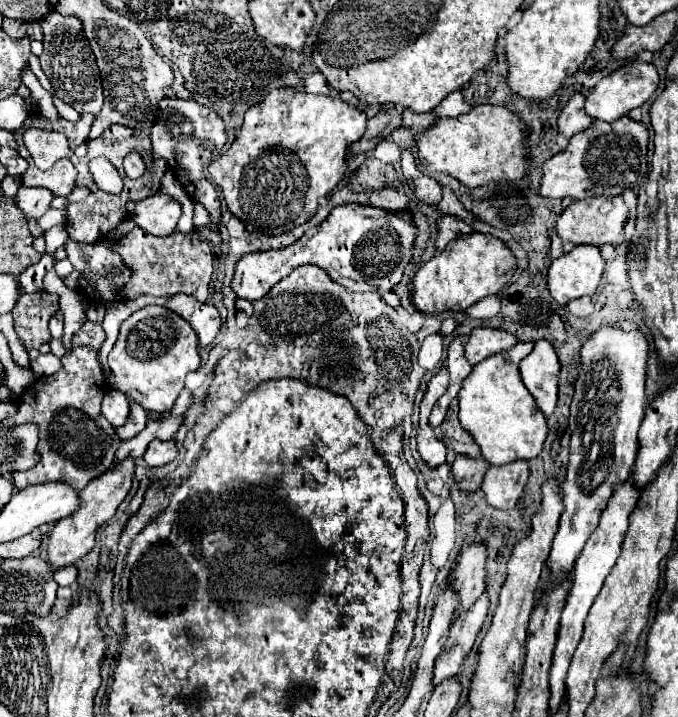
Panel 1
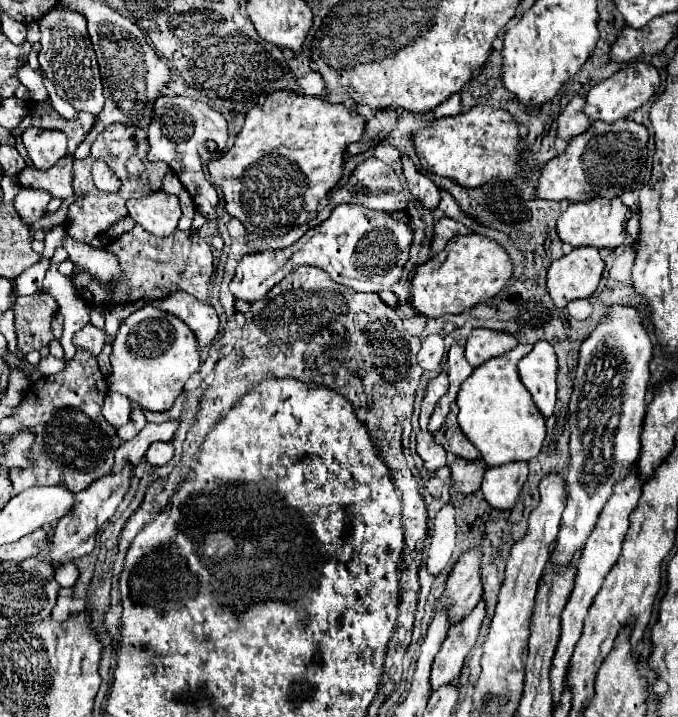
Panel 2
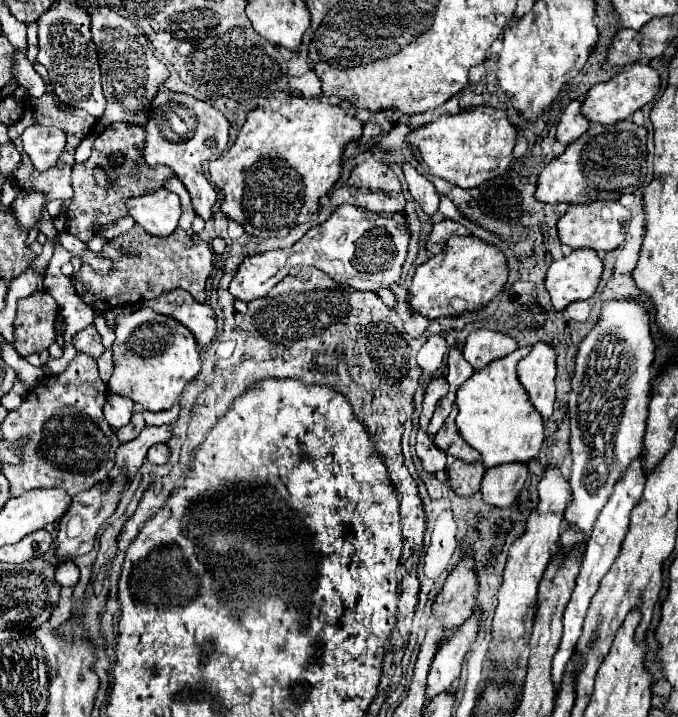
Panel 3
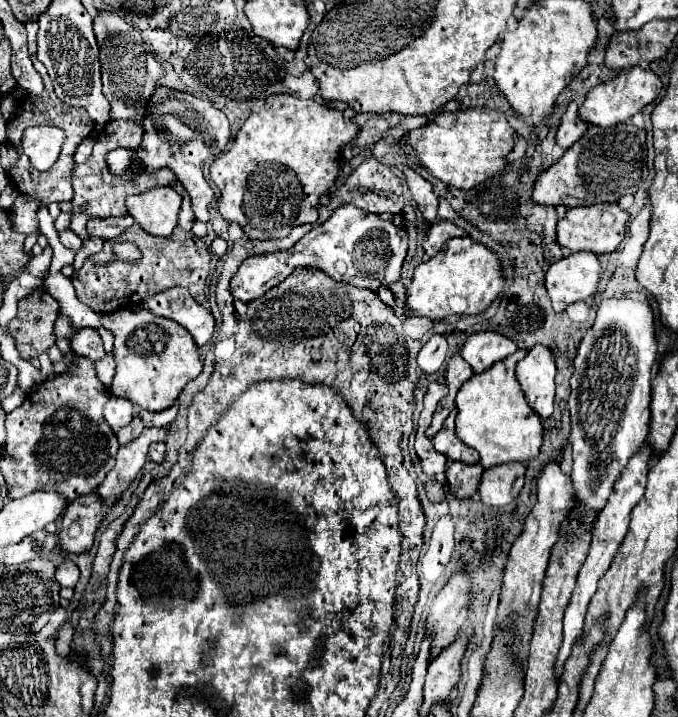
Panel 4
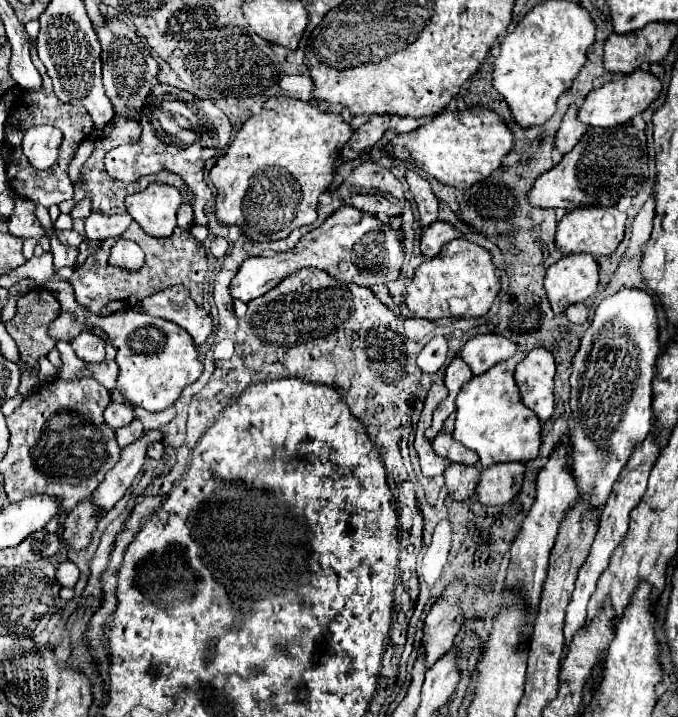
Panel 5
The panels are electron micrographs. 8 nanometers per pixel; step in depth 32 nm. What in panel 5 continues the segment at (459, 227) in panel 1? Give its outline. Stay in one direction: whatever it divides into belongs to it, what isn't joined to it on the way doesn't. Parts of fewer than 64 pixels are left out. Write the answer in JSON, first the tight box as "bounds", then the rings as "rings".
{"bounds":[420,222,462,258],"rings":[[[434,222],[428,228],[424,228],[422,238],[420,238],[420,248],[424,258],[432,258],[436,256],[436,252],[440,252],[440,248],[448,242],[462,236],[462,232],[458,232],[452,224],[448,222]]]}

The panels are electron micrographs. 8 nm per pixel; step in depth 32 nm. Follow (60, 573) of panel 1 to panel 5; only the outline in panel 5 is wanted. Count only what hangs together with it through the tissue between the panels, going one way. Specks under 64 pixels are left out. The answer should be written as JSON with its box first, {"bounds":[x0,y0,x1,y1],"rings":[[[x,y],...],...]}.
{"bounds":[56,562,80,588],"rings":[[[62,562],[60,566],[58,566],[58,570],[56,570],[56,578],[58,578],[58,582],[62,584],[62,586],[66,586],[66,588],[74,588],[74,584],[78,582],[78,574],[80,574],[80,570],[78,570],[78,566],[74,564],[74,562]]]}

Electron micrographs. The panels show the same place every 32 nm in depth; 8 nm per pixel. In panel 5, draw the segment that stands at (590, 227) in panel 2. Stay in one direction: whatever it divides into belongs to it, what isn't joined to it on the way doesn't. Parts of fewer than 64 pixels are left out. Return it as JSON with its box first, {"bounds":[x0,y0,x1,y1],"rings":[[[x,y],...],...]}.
{"bounds":[556,206,628,256],"rings":[[[596,206],[596,208],[576,208],[566,212],[566,216],[558,222],[556,230],[556,248],[566,254],[588,252],[592,256],[606,256],[612,254],[624,238],[624,224],[628,216],[620,212],[616,206]]]}

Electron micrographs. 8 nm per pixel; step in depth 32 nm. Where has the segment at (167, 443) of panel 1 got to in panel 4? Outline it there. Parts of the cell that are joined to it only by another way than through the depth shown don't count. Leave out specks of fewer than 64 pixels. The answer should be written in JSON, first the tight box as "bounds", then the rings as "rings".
{"bounds":[148,442,166,464],"rings":[[[158,442],[158,444],[152,444],[152,448],[148,450],[148,458],[156,464],[162,464],[164,458],[166,458],[166,444],[164,442]]]}

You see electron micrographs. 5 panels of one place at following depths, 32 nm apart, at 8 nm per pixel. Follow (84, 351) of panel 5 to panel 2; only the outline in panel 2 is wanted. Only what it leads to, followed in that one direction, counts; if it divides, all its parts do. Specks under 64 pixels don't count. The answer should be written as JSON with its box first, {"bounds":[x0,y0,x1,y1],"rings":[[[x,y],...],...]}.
{"bounds":[74,324,106,356],"rings":[[[86,324],[82,330],[78,330],[74,334],[74,346],[84,348],[84,350],[96,354],[96,356],[100,354],[104,340],[106,340],[106,334],[100,328],[96,328],[94,324]]]}

